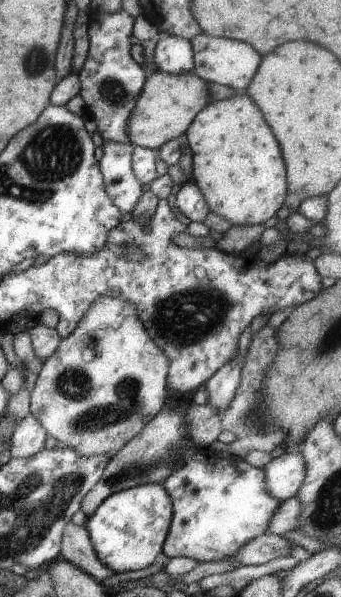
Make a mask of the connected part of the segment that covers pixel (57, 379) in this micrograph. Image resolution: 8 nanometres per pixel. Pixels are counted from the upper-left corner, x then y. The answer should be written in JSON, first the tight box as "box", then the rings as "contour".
{"box":[29,296,168,457],"contour":[[[97,296],[82,313],[76,328],[44,360],[30,389],[29,415],[33,415],[59,446],[89,457],[117,453],[129,439],[164,406],[167,395],[168,359],[151,341],[136,316],[134,305],[125,298]]]}

